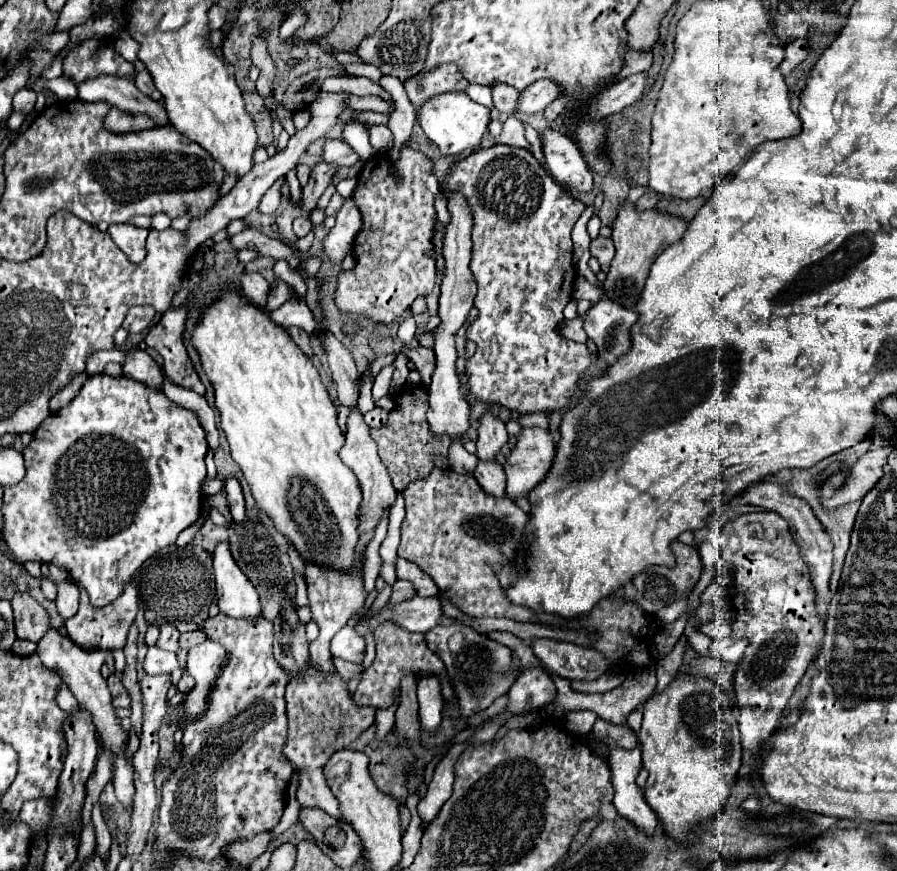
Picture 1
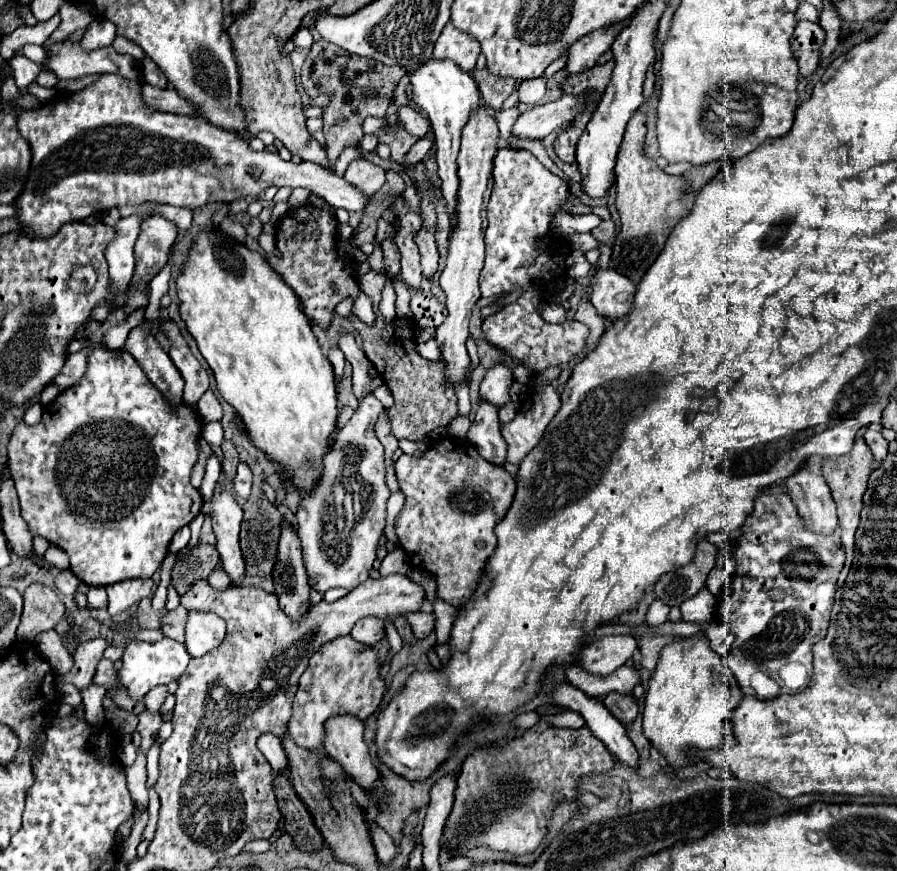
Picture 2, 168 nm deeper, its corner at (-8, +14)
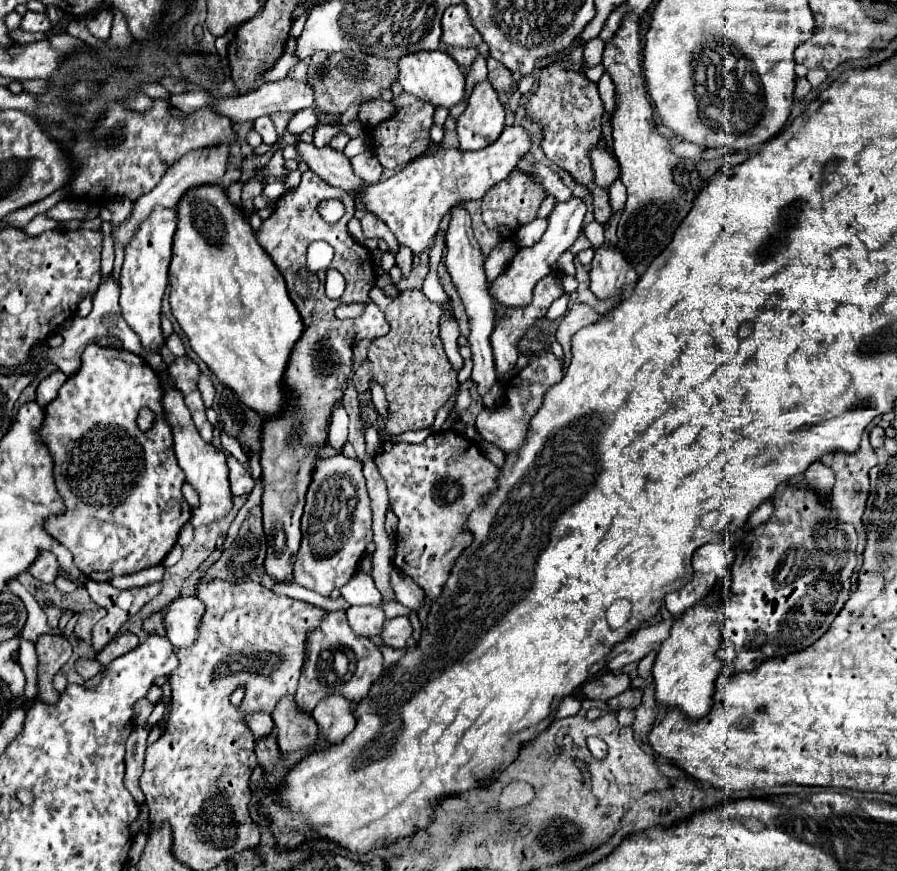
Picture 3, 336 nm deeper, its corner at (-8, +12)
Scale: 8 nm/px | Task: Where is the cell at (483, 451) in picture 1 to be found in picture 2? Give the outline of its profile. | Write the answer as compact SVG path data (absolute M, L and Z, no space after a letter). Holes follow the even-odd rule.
M505 366L491 368L481 382L481 400L493 404L495 408L503 408L509 400L509 388L513 384L513 374Z

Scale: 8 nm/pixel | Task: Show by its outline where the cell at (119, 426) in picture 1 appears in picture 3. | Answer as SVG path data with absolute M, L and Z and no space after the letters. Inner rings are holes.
M91 344L81 356L77 374L67 378L59 396L45 408L41 436L55 460L57 490L67 504L67 514L51 516L45 528L73 554L75 564L91 580L109 582L113 576L133 574L161 564L175 546L179 530L191 518L191 508L181 494L185 474L175 458L173 434L171 426L167 426L167 418L163 418L161 400L161 378L141 356ZM143 406L155 412L155 424L145 434L137 428L137 414Z

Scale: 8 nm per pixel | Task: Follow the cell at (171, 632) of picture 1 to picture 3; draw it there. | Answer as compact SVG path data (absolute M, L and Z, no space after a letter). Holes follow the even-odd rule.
M123 632L123 634L115 636L101 652L97 652L95 658L97 658L103 666L107 666L111 660L115 660L115 658L121 656L121 654L125 654L127 650L133 650L137 644L139 644L139 642L137 642L137 636L135 636L135 634Z

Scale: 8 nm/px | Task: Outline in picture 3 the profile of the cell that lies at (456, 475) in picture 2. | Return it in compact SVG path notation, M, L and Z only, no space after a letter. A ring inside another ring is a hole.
M453 430L431 434L421 444L393 444L381 454L375 456L375 464L387 484L389 506L399 520L393 564L413 578L433 602L457 556L471 544L471 534L463 530L467 516L477 508L481 496L495 490L499 468L481 454L475 442Z

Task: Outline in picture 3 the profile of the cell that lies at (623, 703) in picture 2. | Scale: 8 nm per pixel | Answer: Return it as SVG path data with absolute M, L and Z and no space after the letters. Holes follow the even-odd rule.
M629 688L629 690L625 690L623 694L607 700L607 706L609 706L609 710L613 710L613 712L617 712L617 710L621 710L621 708L637 708L637 706L641 704L641 694L643 694L643 690L639 690L639 688Z

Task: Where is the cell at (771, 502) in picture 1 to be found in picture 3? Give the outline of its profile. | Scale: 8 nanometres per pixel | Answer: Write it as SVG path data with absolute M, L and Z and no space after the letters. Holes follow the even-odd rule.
M813 462L813 464L805 470L805 480L807 480L809 484L813 484L815 488L819 488L819 490L817 490L819 496L829 496L829 490L831 490L831 486L833 486L833 482L835 482L835 474L833 474L833 470L831 470L829 466L825 466L825 464L821 464L821 462Z

